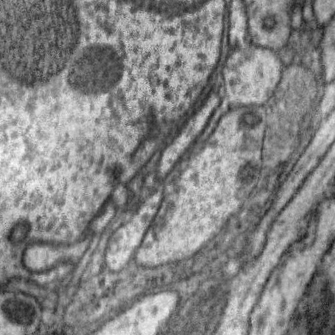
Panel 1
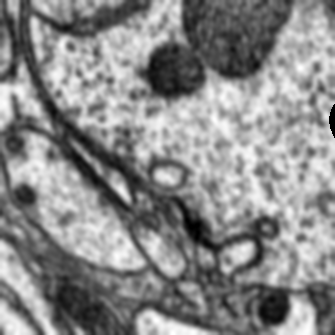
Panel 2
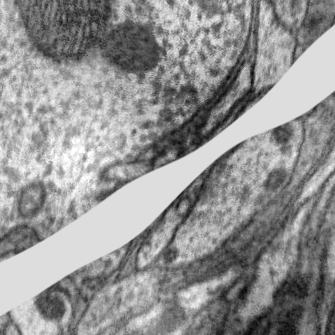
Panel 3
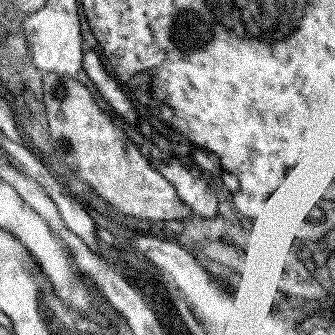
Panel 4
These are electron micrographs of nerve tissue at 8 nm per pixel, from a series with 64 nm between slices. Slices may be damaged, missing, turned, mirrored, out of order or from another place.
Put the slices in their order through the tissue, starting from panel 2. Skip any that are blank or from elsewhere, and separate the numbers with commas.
2, 1, 4, 3

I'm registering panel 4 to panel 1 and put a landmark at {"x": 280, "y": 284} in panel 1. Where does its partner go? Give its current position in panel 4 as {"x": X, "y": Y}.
{"x": 54, "y": 254}

